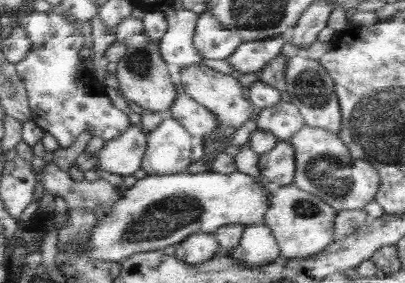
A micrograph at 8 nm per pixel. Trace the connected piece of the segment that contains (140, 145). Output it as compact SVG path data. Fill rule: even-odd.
M131 125L129 131L106 143L99 154L98 166L111 175L132 176L142 169L148 149L148 132L141 126Z

